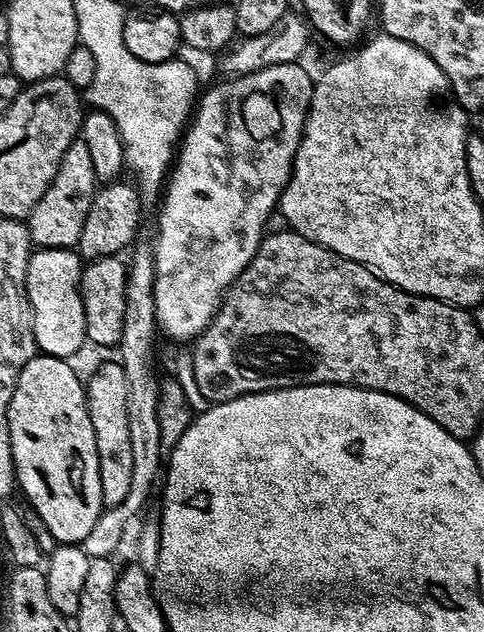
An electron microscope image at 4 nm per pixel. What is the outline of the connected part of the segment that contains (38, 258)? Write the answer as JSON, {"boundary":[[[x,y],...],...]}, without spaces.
{"boundary":[[[38,248],[30,255],[30,259],[26,261],[26,295],[30,301],[30,311],[34,313],[34,345],[43,354],[51,354],[53,358],[73,359],[73,354],[77,352],[81,346],[87,345],[86,329],[84,328],[84,300],[82,299],[82,268],[83,259],[78,257],[77,249],[71,248]]]}

